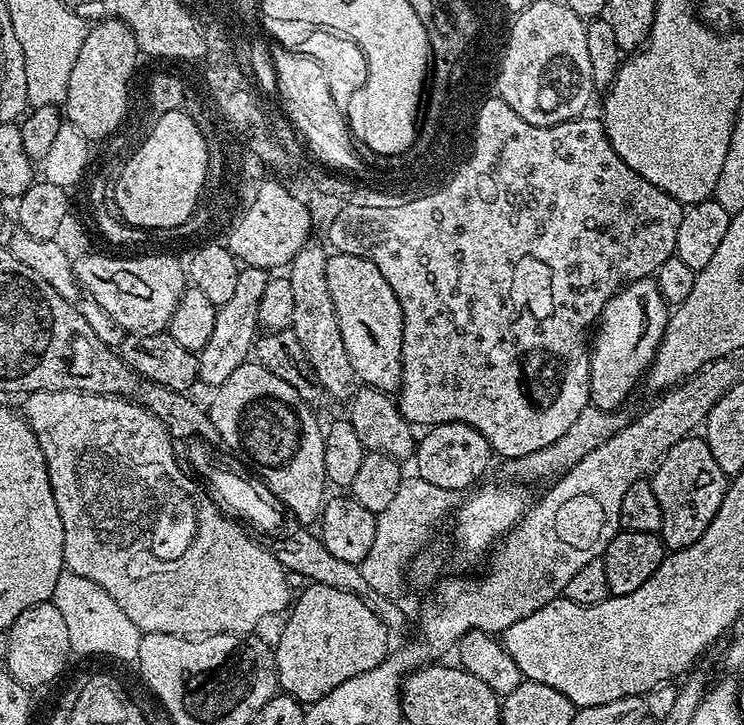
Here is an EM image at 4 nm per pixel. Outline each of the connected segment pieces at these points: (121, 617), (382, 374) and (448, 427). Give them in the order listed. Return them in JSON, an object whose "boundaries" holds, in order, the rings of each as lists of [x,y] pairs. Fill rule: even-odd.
{"boundaries":[[[[65,570],[61,572],[58,582],[54,582],[51,602],[58,608],[63,621],[66,622],[69,646],[73,653],[81,652],[84,656],[113,656],[116,660],[135,661],[142,635],[140,628],[134,626],[134,622],[130,622],[130,618],[126,618],[122,606],[118,606],[118,602],[114,602],[114,598],[110,598],[110,594],[106,594],[106,590],[102,590],[102,586],[90,582],[90,578],[82,578],[82,574],[74,574]]],[[[343,254],[328,256],[326,278],[355,379],[367,387],[377,388],[379,392],[395,393],[401,387],[406,371],[404,311],[400,309],[390,282],[386,282],[382,270],[372,260]]],[[[461,420],[434,424],[425,432],[428,433],[418,442],[415,475],[421,480],[430,482],[430,486],[438,486],[450,494],[456,494],[459,488],[471,489],[477,483],[475,480],[487,470],[488,463],[494,460],[490,442],[486,442],[484,435],[474,430],[474,426],[463,424]]]]}

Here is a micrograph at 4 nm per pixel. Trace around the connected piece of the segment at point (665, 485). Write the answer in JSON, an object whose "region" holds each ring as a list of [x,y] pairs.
{"region":[[[696,434],[684,437],[664,455],[651,473],[650,483],[661,508],[659,535],[668,550],[689,548],[706,534],[722,506],[726,491],[724,471],[714,462],[707,440]]]}

